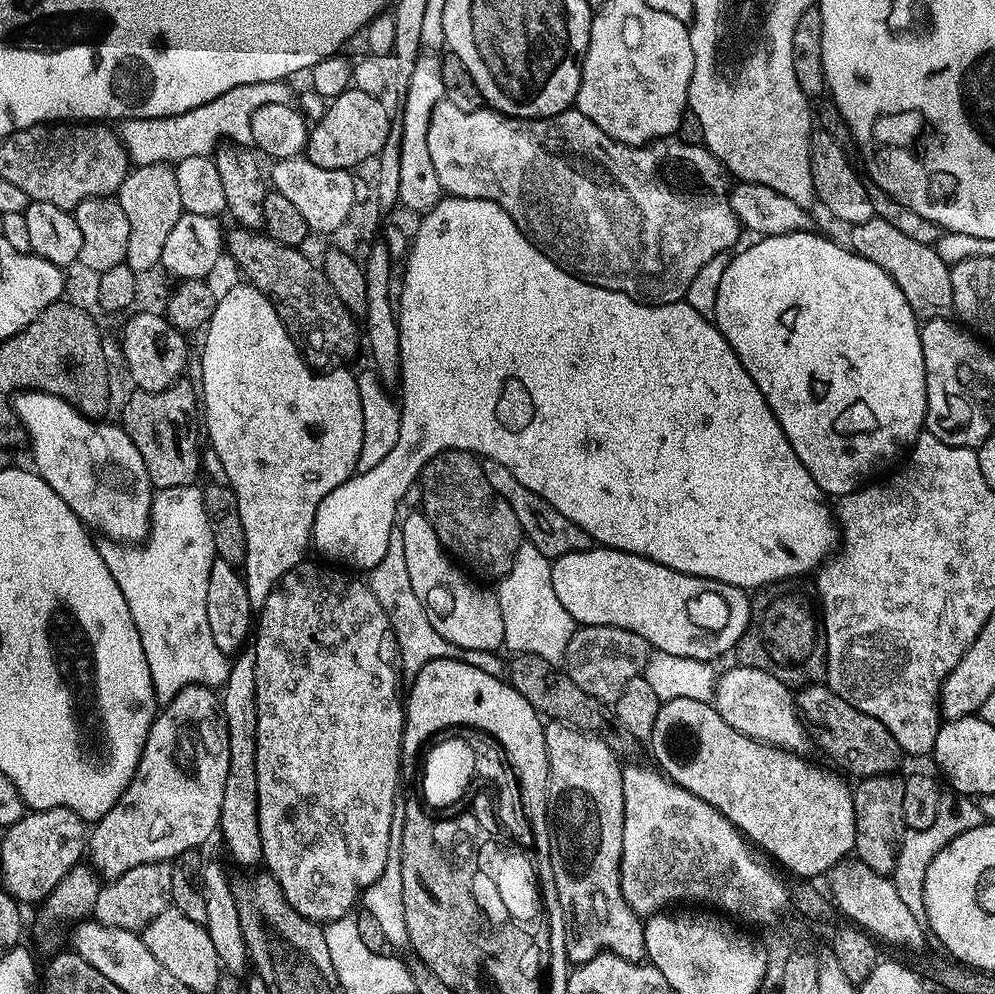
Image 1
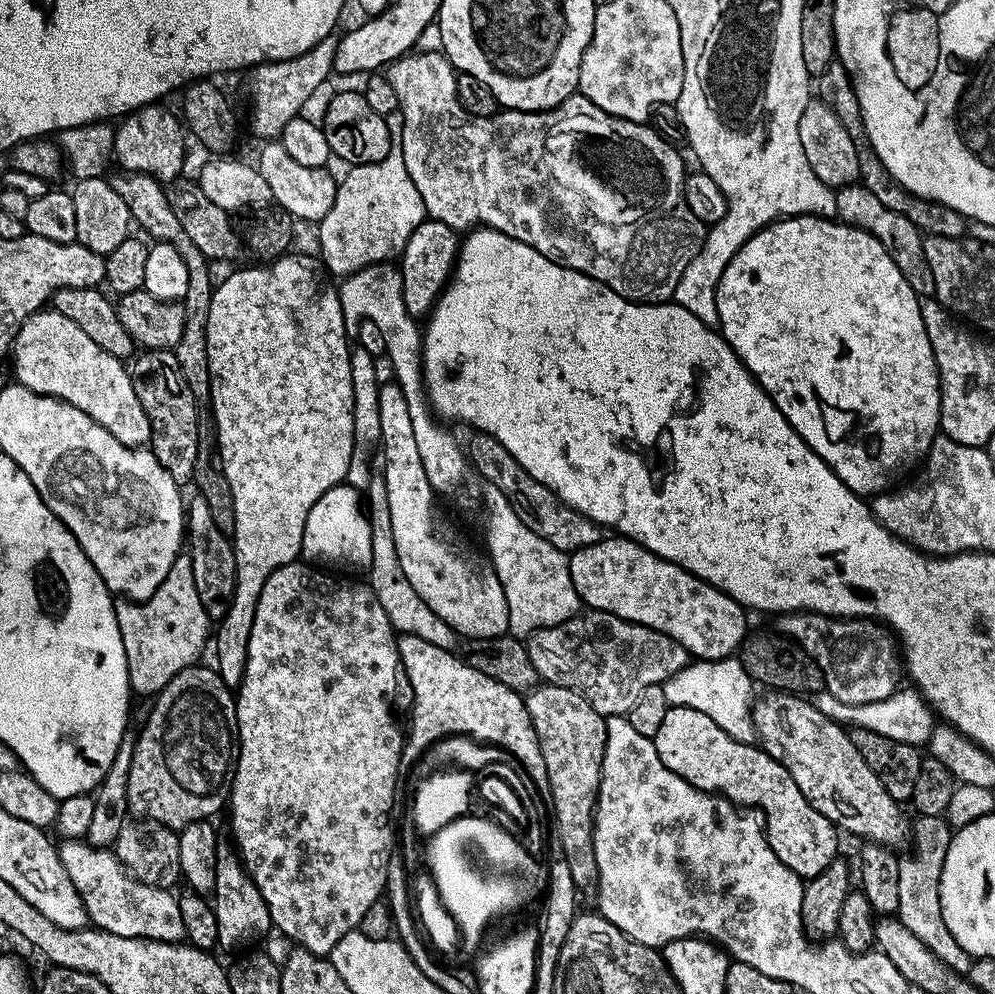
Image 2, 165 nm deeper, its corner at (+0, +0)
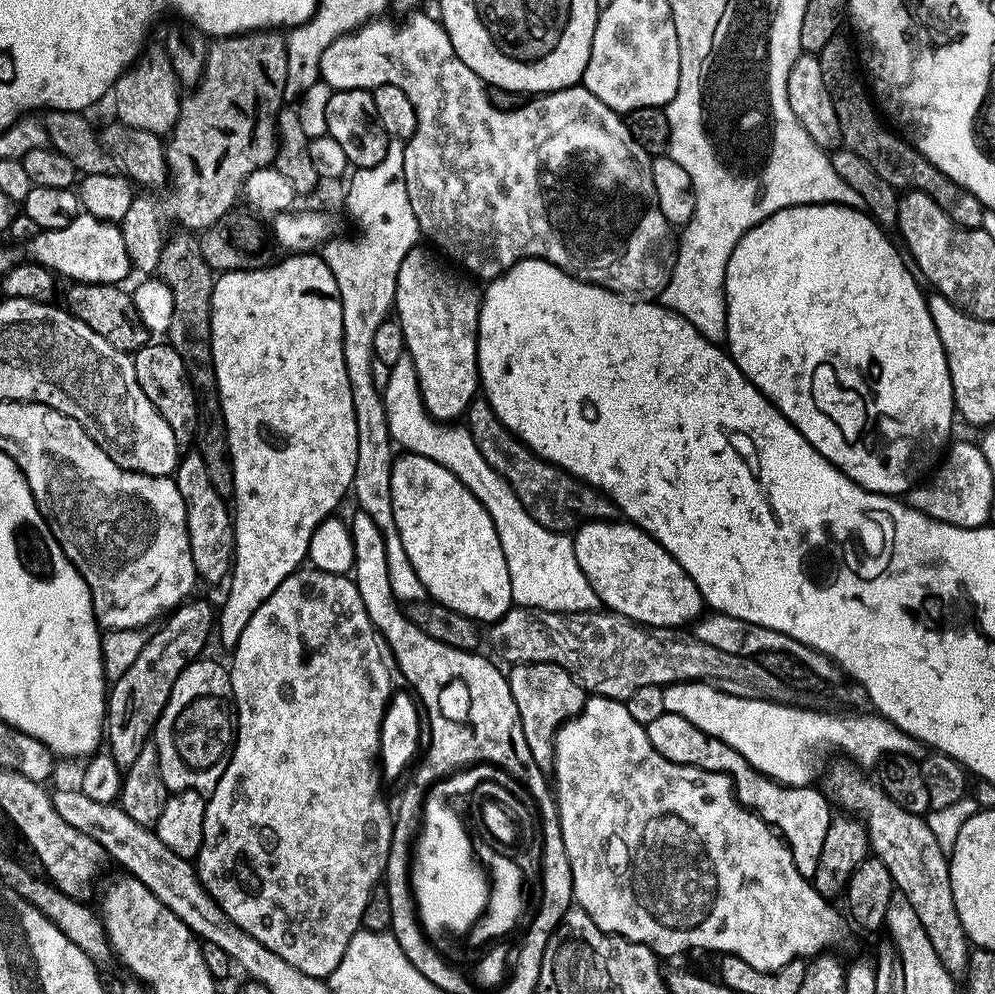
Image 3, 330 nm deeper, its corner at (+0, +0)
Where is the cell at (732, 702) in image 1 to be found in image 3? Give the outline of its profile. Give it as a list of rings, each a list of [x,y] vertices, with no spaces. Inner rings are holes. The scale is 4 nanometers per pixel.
[[[839,758],[828,768],[828,777],[823,787],[829,801],[841,804],[845,813],[857,817],[864,823],[868,831],[868,846],[871,855],[876,856],[890,870],[890,878],[895,891],[900,892],[910,906],[914,906],[914,914],[918,914],[918,922],[922,922],[922,930],[926,930],[926,938],[930,938],[930,946],[953,978],[960,978],[967,973],[970,955],[970,941],[964,932],[962,922],[958,918],[958,910],[954,906],[954,890],[950,882],[949,857],[944,853],[924,816],[910,814],[910,810],[902,810],[898,802],[891,800],[884,793],[875,779],[864,776],[865,769],[857,766],[847,758]]]

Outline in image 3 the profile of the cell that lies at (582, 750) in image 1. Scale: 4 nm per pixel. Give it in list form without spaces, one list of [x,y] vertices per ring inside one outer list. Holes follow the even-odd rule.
[[[513,664],[507,669],[506,675],[510,694],[514,694],[514,706],[518,706],[518,714],[522,718],[522,734],[526,734],[526,746],[530,746],[530,754],[540,769],[546,774],[551,773],[556,731],[583,710],[585,690],[566,669],[557,664]]]

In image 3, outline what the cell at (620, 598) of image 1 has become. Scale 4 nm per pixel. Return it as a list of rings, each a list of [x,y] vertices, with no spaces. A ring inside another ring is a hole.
[[[590,520],[588,523],[581,524],[579,528],[575,529],[572,536],[572,545],[574,546],[574,558],[578,558],[578,566],[582,566],[582,574],[586,574],[586,582],[590,582],[594,594],[600,599],[601,605],[609,612],[617,612],[626,618],[637,620],[639,624],[648,624],[651,628],[680,628],[681,626],[691,625],[705,611],[706,605],[702,594],[698,590],[698,586],[694,586],[690,574],[686,574],[686,570],[682,570],[682,566],[654,537],[643,532],[635,524],[610,520]]]

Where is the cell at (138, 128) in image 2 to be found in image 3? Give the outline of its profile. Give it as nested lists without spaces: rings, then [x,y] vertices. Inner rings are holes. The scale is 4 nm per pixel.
[[[149,43],[136,63],[125,68],[110,93],[116,103],[115,119],[126,126],[138,126],[138,130],[150,130],[155,136],[167,137],[178,118],[182,99],[182,85],[170,66],[166,50],[159,44]]]

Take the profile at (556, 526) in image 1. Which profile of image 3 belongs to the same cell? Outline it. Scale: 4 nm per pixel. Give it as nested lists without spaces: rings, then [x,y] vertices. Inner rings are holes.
[[[477,398],[470,402],[466,413],[466,427],[474,438],[482,458],[486,458],[486,462],[490,462],[494,471],[503,480],[507,480],[516,497],[522,502],[522,506],[530,514],[530,518],[534,518],[534,522],[546,526],[552,532],[568,534],[590,520],[615,521],[617,519],[618,509],[611,498],[597,488],[590,487],[577,476],[563,472],[558,465],[551,464],[549,460],[543,460],[541,456],[531,452],[501,422],[498,414],[494,414],[487,400]]]

